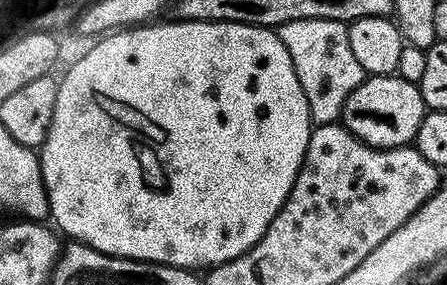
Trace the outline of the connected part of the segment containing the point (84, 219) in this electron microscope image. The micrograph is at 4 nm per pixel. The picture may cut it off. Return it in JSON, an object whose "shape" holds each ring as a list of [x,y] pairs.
{"shape":[[[160,22],[120,29],[97,38],[93,42],[96,44],[59,80],[52,124],[38,151],[40,172],[48,194],[51,222],[65,236],[68,234],[69,240],[120,259],[139,259],[142,263],[164,263],[185,269],[211,269],[249,251],[266,233],[278,209],[282,209],[310,141],[314,126],[312,114],[308,111],[298,73],[294,73],[294,61],[290,61],[290,53],[286,53],[286,45],[282,45],[275,30],[245,23]]]}

